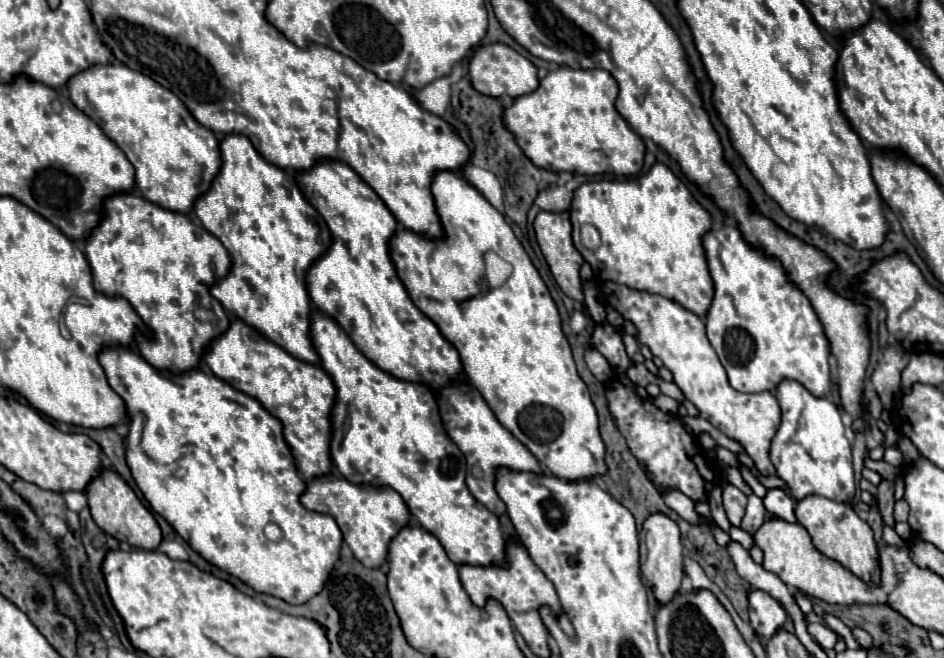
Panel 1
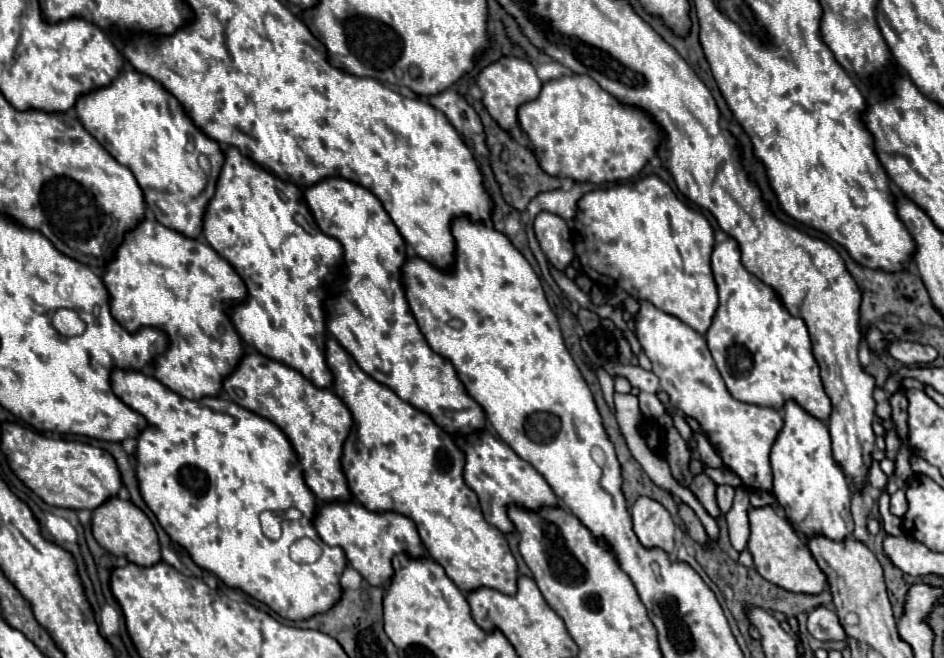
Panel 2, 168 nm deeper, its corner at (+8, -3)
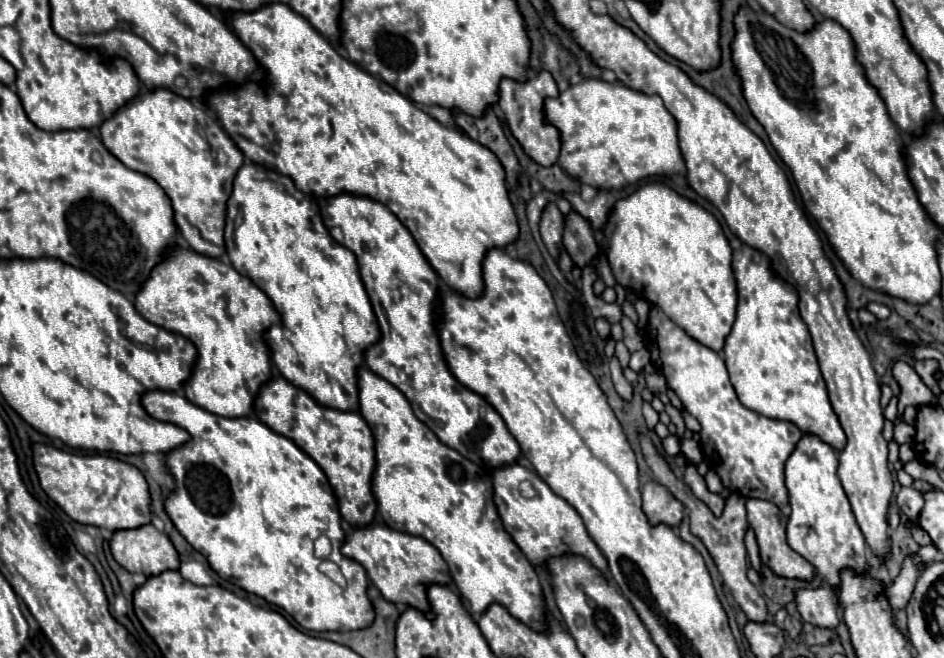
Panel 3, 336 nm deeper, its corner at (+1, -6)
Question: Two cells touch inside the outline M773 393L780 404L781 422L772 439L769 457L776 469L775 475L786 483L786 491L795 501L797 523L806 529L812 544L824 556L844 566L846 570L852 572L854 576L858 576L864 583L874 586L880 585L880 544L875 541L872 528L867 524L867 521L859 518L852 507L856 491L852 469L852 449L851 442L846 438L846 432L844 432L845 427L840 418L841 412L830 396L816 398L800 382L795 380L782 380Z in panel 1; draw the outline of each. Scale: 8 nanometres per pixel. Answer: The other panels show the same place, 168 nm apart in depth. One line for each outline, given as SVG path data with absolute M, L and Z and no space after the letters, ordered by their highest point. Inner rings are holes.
M782 380L782 383L773 390L781 409L781 422L778 431L771 442L769 457L776 469L775 475L779 476L787 486L795 503L806 496L818 495L836 502L852 505L856 491L854 471L852 469L851 442L846 438L845 427L840 418L841 412L833 403L830 396L816 398L812 396L800 382L795 380Z
M818 495L806 496L795 503L797 523L806 529L812 544L824 556L831 558L846 570L858 576L868 585L880 585L881 566L879 560L880 544L875 541L872 528L867 521L859 518L852 505L829 500Z

